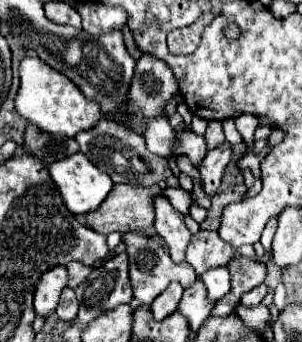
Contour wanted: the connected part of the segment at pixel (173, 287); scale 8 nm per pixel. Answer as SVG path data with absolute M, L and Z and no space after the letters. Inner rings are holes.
M170 283L170 287L166 287L166 291L162 291L154 303L150 305L152 309L152 315L156 321L162 321L166 319L168 315L172 315L180 303L180 297L182 297L182 285L180 283Z

